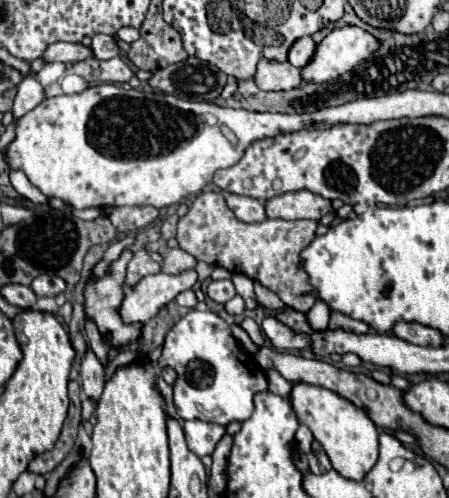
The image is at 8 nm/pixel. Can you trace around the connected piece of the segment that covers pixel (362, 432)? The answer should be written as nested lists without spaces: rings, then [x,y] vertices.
[[[293,384],[291,406],[299,422],[305,424],[313,432],[315,440],[325,448],[333,468],[343,478],[363,480],[363,476],[375,466],[379,456],[379,432],[369,420],[367,412],[355,408],[355,404],[341,398],[339,394],[311,384]]]

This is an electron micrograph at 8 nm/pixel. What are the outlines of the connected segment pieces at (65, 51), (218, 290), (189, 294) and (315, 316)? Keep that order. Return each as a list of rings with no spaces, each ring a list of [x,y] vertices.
[[[55,42],[43,52],[45,62],[65,62],[73,64],[79,60],[91,58],[91,50],[83,44],[69,44],[69,42]]]
[[[213,280],[209,286],[207,286],[207,296],[213,298],[215,302],[219,304],[225,304],[227,300],[231,300],[235,296],[235,286],[231,280]]]
[[[186,290],[179,293],[175,300],[180,306],[188,308],[193,308],[198,303],[195,292],[193,290]]]
[[[317,302],[309,312],[307,312],[307,322],[315,332],[323,332],[329,324],[329,306],[325,302]]]

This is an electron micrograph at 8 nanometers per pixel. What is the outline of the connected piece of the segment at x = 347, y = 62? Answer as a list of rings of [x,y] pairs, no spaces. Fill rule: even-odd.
[[[357,26],[337,28],[317,46],[315,58],[303,68],[303,78],[307,82],[333,80],[349,72],[375,50],[377,40],[369,32]]]

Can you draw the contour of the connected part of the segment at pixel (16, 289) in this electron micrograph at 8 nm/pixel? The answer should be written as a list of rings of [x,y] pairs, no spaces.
[[[5,284],[1,288],[1,296],[9,304],[19,306],[19,308],[33,308],[35,302],[37,302],[35,292],[29,286],[23,286],[23,284]]]

